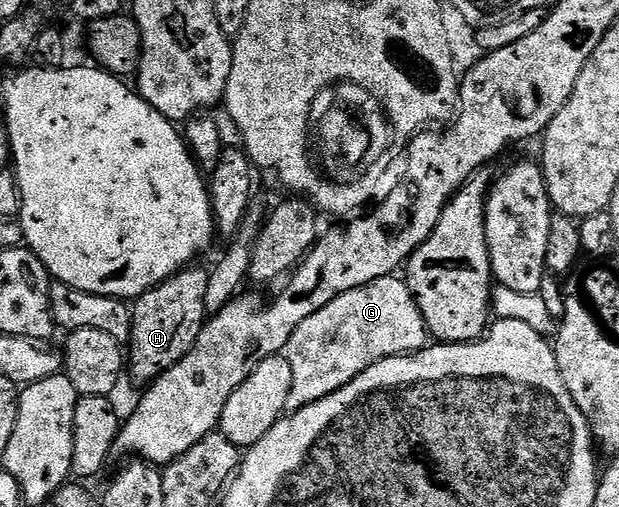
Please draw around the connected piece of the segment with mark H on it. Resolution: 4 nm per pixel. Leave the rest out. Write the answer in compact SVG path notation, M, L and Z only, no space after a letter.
M191 266L134 301L131 314L129 376L154 382L193 350L209 313L205 302L208 269Z

